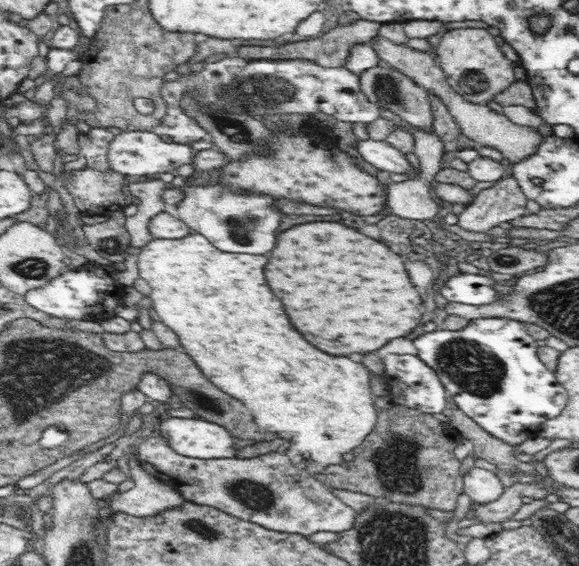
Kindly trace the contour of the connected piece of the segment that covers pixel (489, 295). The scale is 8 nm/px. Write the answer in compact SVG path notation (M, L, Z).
M456 275L444 282L440 291L449 302L470 305L496 303L496 291L492 289L494 281L482 275Z

